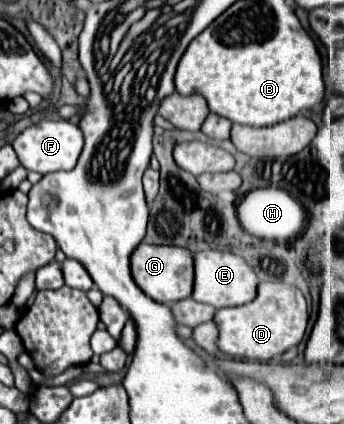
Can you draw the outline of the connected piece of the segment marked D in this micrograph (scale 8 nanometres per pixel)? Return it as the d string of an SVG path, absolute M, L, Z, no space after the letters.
M261 282L253 302L235 308L221 308L213 318L219 326L217 346L235 358L269 362L303 340L307 328L307 302L297 286L285 282Z

